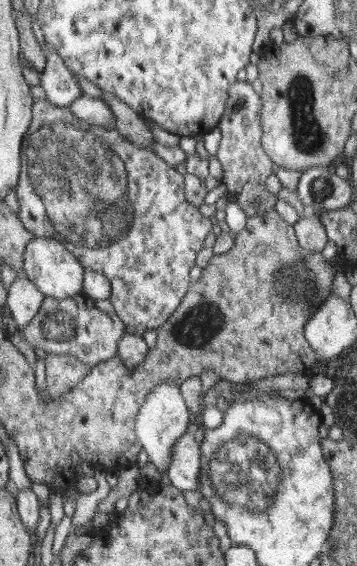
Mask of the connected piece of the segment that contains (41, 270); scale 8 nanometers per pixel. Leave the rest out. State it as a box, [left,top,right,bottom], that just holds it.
[22,236,85,300]

